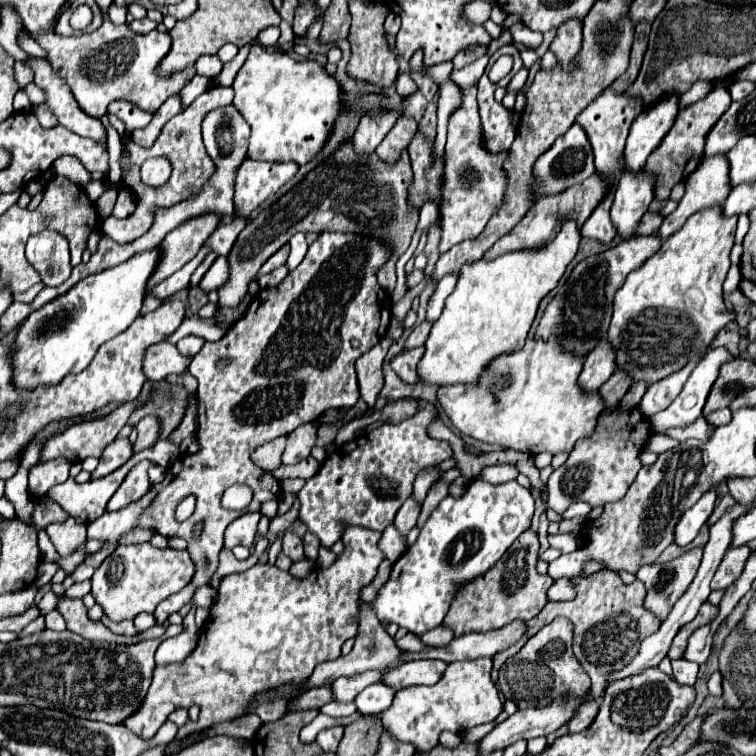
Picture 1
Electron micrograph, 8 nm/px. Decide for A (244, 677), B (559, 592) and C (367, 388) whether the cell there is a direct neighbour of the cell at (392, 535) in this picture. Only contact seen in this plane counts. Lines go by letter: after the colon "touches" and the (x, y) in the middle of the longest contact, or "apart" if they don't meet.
A: touches (379, 547)
B: apart
C: apart

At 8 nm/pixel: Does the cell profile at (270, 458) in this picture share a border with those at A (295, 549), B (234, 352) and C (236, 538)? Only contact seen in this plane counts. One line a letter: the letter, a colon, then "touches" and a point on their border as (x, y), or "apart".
A: apart
B: touches (259, 447)
C: apart

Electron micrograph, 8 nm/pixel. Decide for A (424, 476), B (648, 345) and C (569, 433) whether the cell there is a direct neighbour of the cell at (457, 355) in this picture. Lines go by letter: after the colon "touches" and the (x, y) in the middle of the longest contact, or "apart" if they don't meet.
A: apart
B: apart
C: touches (486, 368)

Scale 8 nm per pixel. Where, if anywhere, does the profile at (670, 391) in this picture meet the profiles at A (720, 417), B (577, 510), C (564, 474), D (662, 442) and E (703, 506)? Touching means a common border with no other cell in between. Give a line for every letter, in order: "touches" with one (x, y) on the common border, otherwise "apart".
A: apart
B: apart
C: touches (641, 412)
D: apart
E: apart

